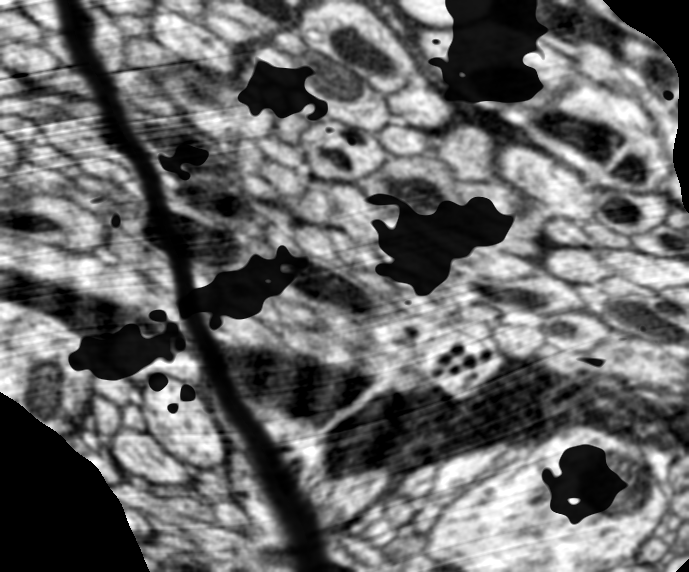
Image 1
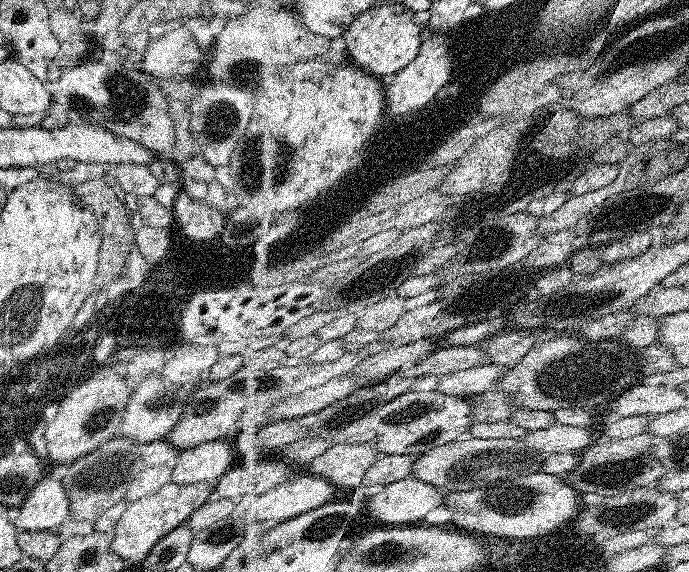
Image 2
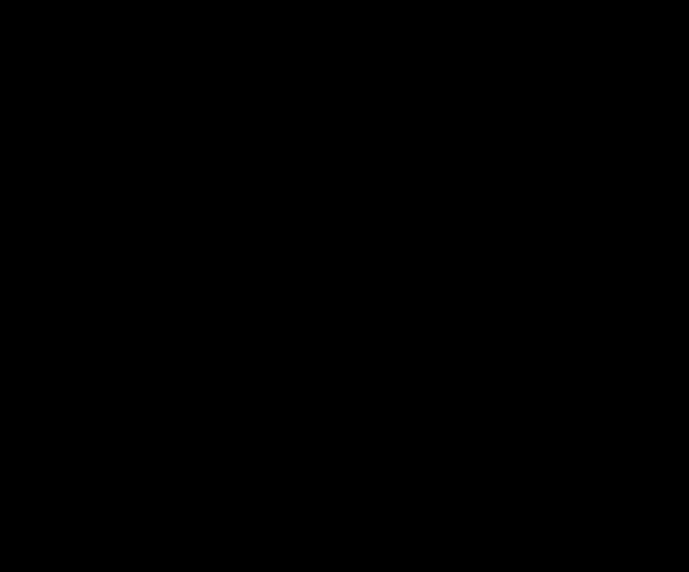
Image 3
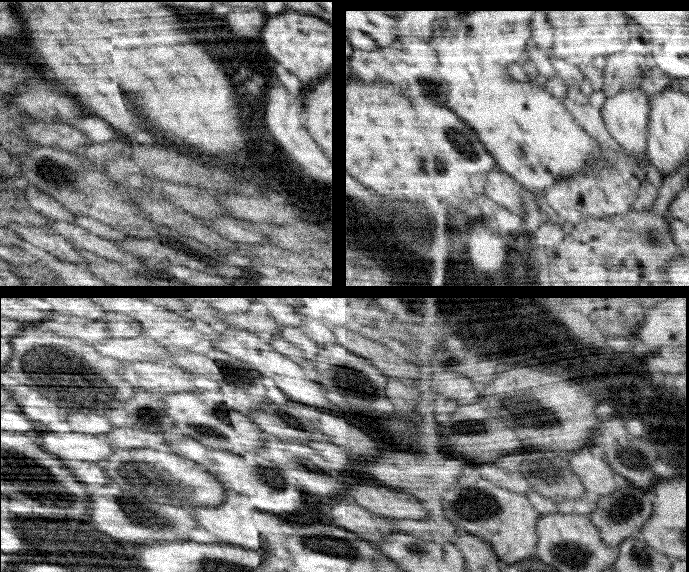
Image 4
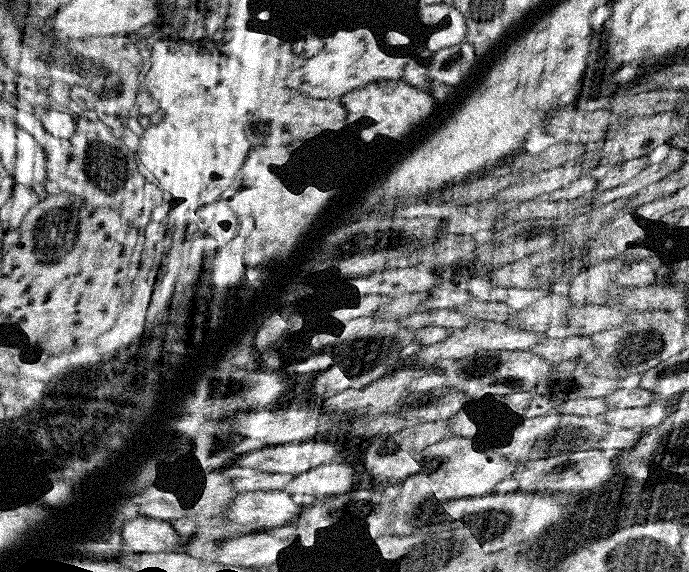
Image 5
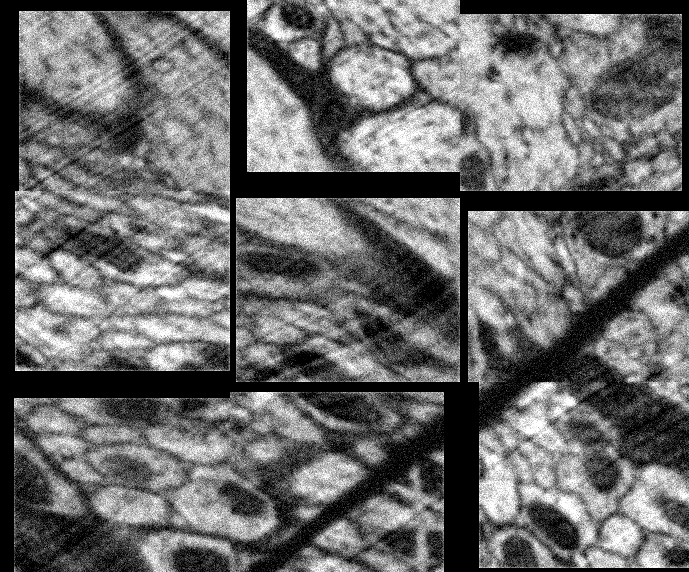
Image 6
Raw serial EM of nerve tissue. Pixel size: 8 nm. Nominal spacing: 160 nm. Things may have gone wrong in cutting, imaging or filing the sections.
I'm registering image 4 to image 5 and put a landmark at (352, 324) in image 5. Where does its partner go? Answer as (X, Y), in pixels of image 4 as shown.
(329, 343)

